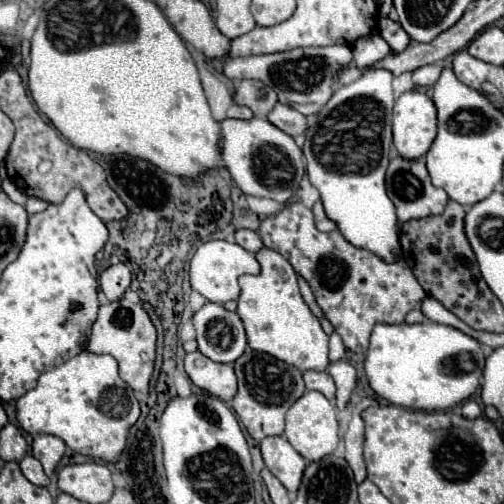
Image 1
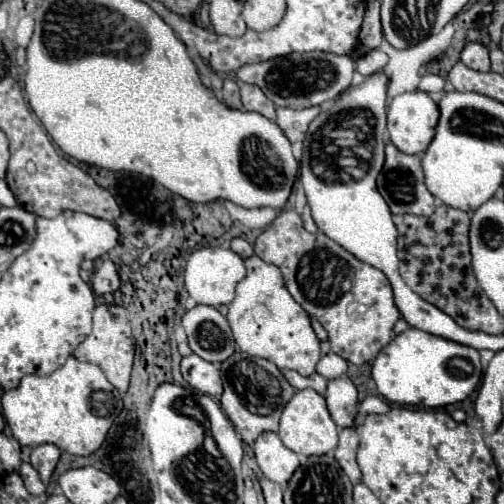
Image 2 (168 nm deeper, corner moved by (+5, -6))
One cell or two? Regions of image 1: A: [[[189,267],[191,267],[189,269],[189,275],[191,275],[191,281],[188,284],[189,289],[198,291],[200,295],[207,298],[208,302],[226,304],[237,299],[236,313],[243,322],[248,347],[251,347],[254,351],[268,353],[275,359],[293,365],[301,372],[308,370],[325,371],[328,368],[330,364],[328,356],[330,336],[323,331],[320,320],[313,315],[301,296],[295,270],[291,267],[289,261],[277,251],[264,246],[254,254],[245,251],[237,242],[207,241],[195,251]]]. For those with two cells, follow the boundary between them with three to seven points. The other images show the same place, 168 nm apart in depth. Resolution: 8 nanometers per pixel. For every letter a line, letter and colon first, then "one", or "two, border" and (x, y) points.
A: two, border (254, 254), (259, 266), (258, 272), (242, 274), (238, 278), (239, 293), (237, 299)

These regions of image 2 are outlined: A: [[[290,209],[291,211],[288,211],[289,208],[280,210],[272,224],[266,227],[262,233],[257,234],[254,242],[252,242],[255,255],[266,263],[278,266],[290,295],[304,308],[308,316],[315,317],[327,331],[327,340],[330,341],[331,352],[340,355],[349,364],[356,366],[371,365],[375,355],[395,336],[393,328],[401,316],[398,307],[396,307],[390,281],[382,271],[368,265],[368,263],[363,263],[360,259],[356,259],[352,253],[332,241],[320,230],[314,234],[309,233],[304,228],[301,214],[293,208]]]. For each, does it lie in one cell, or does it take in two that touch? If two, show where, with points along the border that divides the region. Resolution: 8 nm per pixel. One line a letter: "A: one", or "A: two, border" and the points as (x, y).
A: one

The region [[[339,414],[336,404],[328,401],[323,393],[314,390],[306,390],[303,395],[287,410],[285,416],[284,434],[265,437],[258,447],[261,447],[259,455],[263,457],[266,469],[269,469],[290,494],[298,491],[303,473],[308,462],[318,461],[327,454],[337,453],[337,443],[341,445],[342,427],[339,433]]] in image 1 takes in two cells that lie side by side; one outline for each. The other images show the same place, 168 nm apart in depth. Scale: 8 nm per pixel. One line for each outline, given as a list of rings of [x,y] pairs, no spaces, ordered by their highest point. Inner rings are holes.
[[[306,390],[303,395],[287,410],[285,416],[284,436],[291,446],[301,454],[306,461],[318,461],[327,454],[337,453],[337,443],[341,445],[342,427],[339,433],[339,414],[336,404],[328,401],[323,393],[314,390]]]
[[[284,434],[265,437],[258,447],[261,447],[259,455],[263,457],[266,469],[281,481],[290,494],[296,493],[308,461],[291,446]]]

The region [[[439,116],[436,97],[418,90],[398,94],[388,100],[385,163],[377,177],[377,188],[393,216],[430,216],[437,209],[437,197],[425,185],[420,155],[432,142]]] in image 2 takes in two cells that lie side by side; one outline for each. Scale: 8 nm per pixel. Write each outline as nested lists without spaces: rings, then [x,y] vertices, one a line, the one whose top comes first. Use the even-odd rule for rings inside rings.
[[[418,90],[398,94],[392,100],[388,100],[387,141],[392,142],[402,153],[421,155],[432,142],[439,116],[436,97],[428,96]]]
[[[392,142],[385,144],[385,163],[377,177],[377,188],[393,216],[430,216],[437,209],[438,200],[425,185],[420,155],[407,155],[399,151]]]

